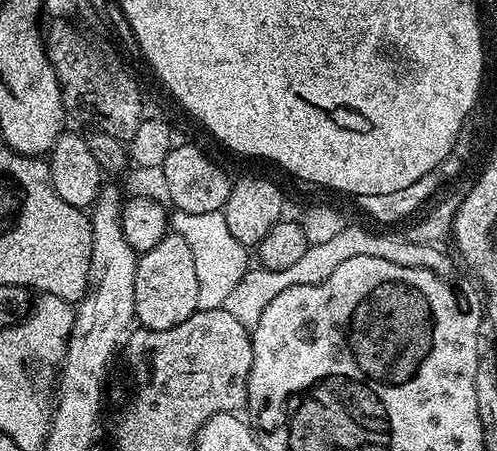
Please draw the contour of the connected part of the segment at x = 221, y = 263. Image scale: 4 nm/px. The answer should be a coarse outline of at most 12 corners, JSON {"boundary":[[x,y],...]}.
{"boundary":[[222,211],[169,214],[195,260],[198,310],[219,310],[250,251]]}

